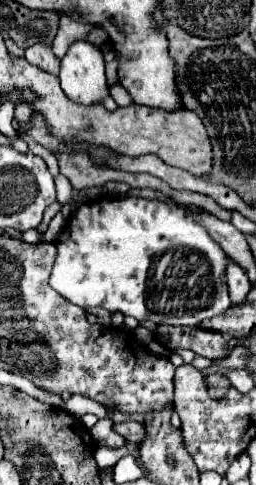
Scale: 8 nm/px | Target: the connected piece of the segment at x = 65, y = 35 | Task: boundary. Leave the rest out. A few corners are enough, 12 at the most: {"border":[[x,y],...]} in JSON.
{"border":[[61,16],[53,54],[63,58],[75,40],[87,36],[79,22]]}

